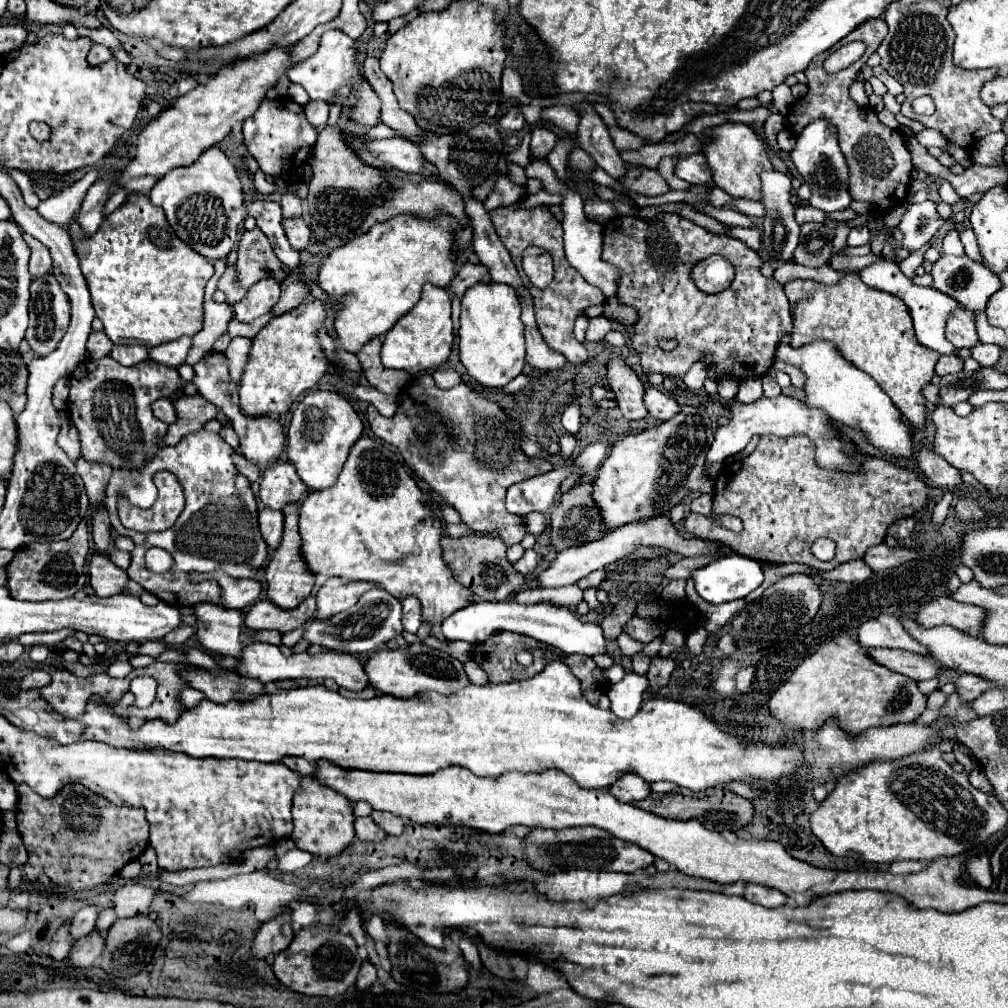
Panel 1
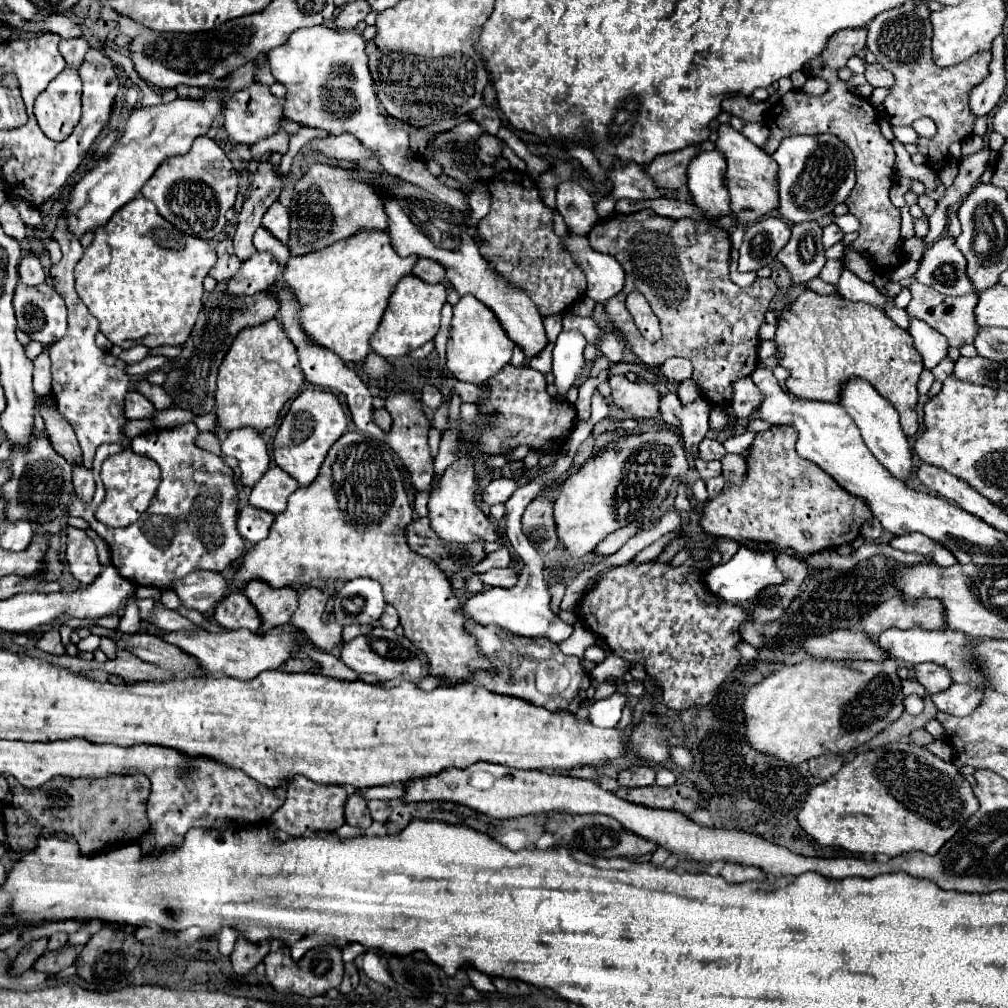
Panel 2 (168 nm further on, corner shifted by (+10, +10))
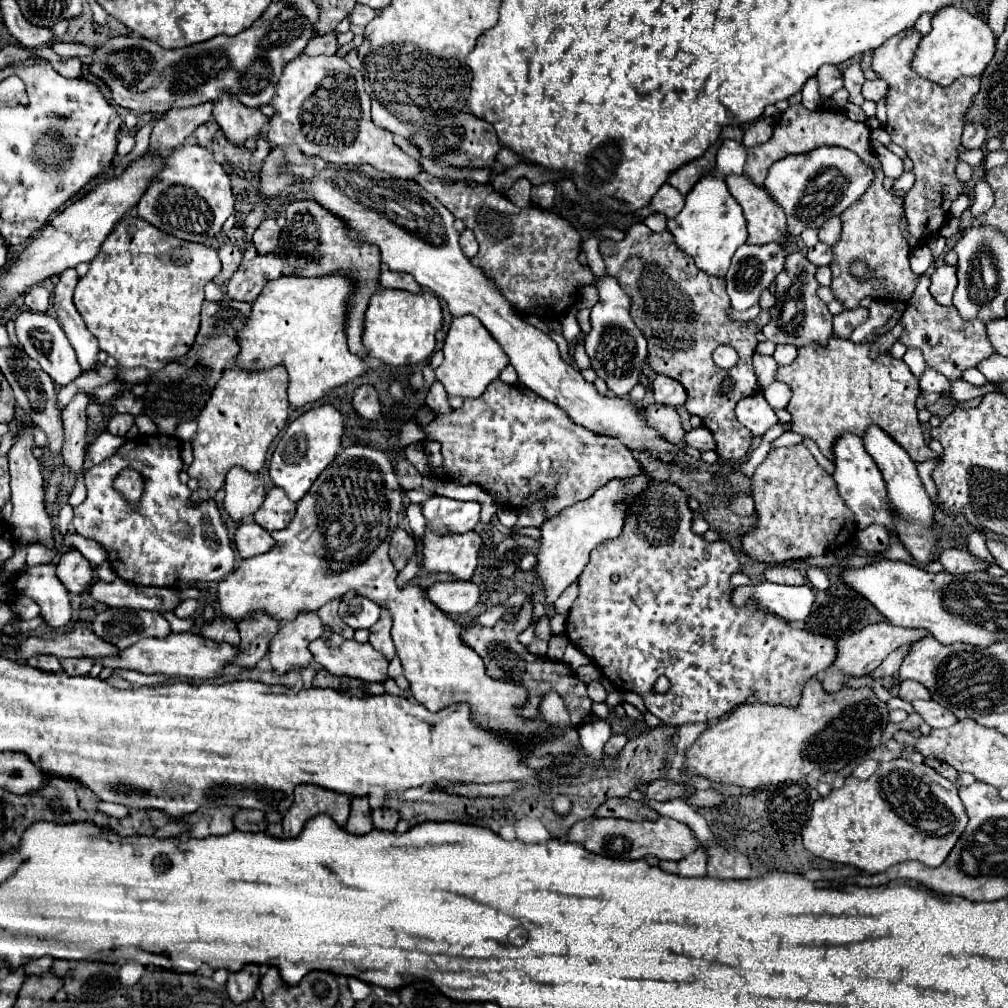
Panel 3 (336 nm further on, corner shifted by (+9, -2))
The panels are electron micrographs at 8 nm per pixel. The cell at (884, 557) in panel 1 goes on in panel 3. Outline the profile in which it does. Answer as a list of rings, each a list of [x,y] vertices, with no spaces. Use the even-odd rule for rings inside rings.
[[[945,550],[939,556],[939,562],[945,566],[945,570],[949,574],[965,574],[965,572],[987,570],[987,564],[983,564],[983,560],[977,560],[969,552],[959,552],[959,550]]]

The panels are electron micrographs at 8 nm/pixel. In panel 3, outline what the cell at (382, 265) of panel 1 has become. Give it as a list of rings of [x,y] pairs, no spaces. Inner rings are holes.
[[[331,274],[323,278],[297,278],[297,276],[281,276],[277,280],[271,280],[253,300],[251,316],[247,318],[247,324],[239,330],[239,356],[237,356],[237,368],[257,372],[267,370],[275,366],[285,366],[289,374],[289,406],[291,408],[303,408],[305,404],[311,404],[315,400],[321,400],[327,396],[333,388],[357,378],[365,372],[365,368],[373,360],[365,360],[359,356],[351,356],[347,348],[345,338],[345,306],[347,296],[353,292],[351,280],[347,280],[345,274]]]

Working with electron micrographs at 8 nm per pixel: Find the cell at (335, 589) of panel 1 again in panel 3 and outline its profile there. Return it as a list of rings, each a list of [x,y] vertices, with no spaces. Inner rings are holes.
[[[315,612],[299,614],[293,622],[283,622],[269,644],[269,662],[273,674],[285,674],[307,666],[313,658],[309,644],[323,636],[323,622]]]

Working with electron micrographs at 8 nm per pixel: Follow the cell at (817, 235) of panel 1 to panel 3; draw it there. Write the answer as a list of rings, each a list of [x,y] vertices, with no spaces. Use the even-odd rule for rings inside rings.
[[[793,252],[785,260],[783,272],[777,276],[777,290],[775,290],[775,308],[771,308],[771,320],[763,328],[763,334],[767,340],[775,344],[793,344],[801,348],[803,344],[819,344],[827,346],[827,340],[833,332],[831,324],[831,312],[827,310],[827,304],[817,298],[817,280],[815,280],[817,266],[811,264],[803,254]]]

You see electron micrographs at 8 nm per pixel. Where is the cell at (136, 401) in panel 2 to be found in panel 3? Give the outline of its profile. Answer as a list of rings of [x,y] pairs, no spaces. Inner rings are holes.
[[[115,414],[115,416],[109,420],[107,426],[109,426],[107,430],[109,430],[113,436],[125,436],[125,434],[129,432],[129,428],[133,426],[133,416],[129,416],[129,414]]]

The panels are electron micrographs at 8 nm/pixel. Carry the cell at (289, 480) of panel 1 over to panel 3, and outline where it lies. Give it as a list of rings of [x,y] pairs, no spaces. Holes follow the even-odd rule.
[[[271,488],[265,496],[263,506],[253,514],[253,520],[265,530],[281,530],[295,516],[295,502],[291,502],[281,488]]]

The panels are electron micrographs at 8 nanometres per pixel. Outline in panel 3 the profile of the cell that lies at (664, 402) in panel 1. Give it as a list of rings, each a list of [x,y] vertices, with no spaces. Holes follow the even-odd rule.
[[[705,426],[687,432],[685,438],[687,438],[687,444],[693,446],[693,448],[697,448],[699,452],[705,452],[705,450],[717,450],[717,442],[715,442],[715,438],[711,436],[711,432],[709,432]]]

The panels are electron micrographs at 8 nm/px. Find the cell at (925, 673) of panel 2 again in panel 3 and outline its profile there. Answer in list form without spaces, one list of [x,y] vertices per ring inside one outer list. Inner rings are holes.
[[[903,680],[903,682],[899,682],[899,698],[907,700],[907,702],[913,702],[917,698],[931,700],[931,694],[927,692],[927,688],[923,688],[923,684],[911,682],[911,680]]]

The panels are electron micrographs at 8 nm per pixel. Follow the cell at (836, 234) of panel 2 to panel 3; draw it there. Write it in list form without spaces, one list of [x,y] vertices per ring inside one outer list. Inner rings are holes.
[[[817,242],[815,246],[809,248],[807,258],[817,266],[829,266],[829,262],[831,262],[831,246],[827,246],[823,242]]]

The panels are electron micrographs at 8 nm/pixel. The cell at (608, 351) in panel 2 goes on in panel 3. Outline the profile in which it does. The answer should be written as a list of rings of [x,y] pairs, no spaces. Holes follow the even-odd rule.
[[[605,276],[597,282],[599,302],[591,310],[591,332],[585,336],[585,350],[591,360],[591,368],[605,380],[615,396],[627,396],[641,380],[643,366],[647,362],[647,340],[637,324],[631,320],[631,298],[619,288],[617,280]]]

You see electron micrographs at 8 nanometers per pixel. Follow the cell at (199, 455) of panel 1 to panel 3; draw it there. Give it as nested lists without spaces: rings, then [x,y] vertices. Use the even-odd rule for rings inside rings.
[[[153,434],[153,436],[137,436],[133,440],[125,440],[123,446],[113,456],[105,458],[101,464],[85,472],[87,498],[83,504],[73,508],[75,510],[73,526],[81,536],[97,540],[107,550],[109,562],[119,578],[131,580],[137,586],[171,586],[175,582],[199,586],[205,582],[219,582],[233,572],[235,550],[227,536],[227,528],[221,520],[219,508],[213,500],[205,504],[193,504],[189,500],[191,490],[187,488],[187,484],[179,480],[181,468],[183,468],[183,462],[179,454],[179,442],[173,436]],[[125,468],[137,470],[145,482],[143,496],[137,508],[133,504],[127,504],[127,500],[113,488],[113,480]]]

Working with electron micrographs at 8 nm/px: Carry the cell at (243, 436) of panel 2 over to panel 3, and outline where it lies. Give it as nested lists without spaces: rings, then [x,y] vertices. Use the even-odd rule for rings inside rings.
[[[231,468],[225,480],[225,500],[223,508],[233,522],[253,516],[263,504],[265,488],[257,474],[245,472],[241,468]]]

